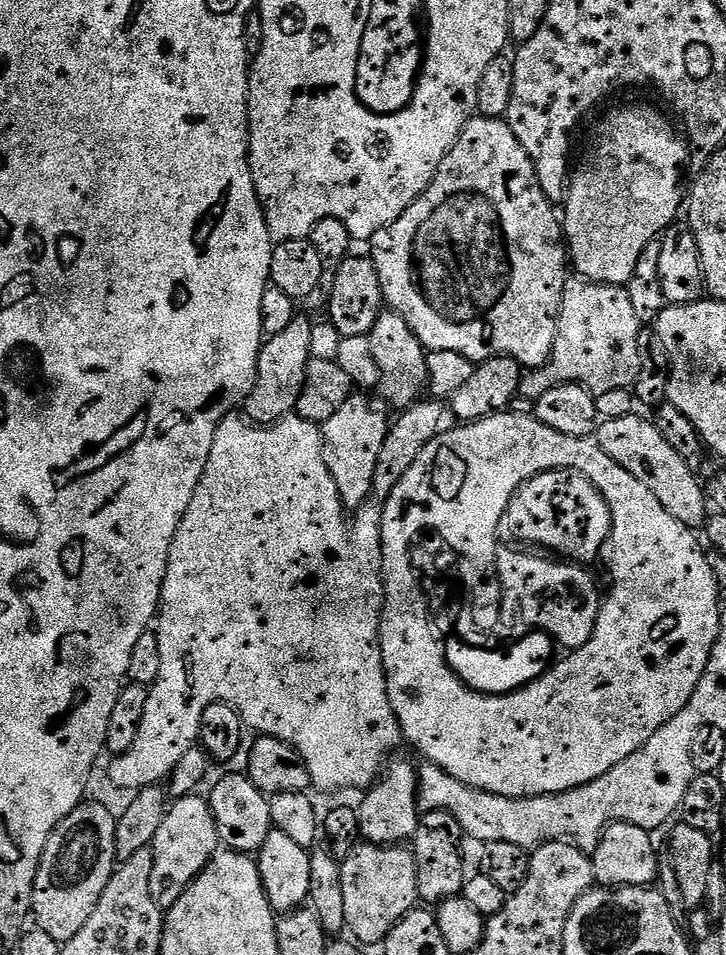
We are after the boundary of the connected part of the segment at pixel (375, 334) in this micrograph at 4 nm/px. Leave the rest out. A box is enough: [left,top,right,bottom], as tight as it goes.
[369,310,428,410]

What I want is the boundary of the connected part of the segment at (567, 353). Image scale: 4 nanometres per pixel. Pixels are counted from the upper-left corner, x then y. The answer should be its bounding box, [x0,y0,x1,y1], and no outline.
[526,278,642,402]

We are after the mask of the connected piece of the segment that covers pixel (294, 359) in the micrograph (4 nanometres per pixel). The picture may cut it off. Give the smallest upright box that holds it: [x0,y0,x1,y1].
[242,314,313,426]

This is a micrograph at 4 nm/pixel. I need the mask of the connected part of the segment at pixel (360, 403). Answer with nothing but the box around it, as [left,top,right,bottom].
[322,395,390,510]

